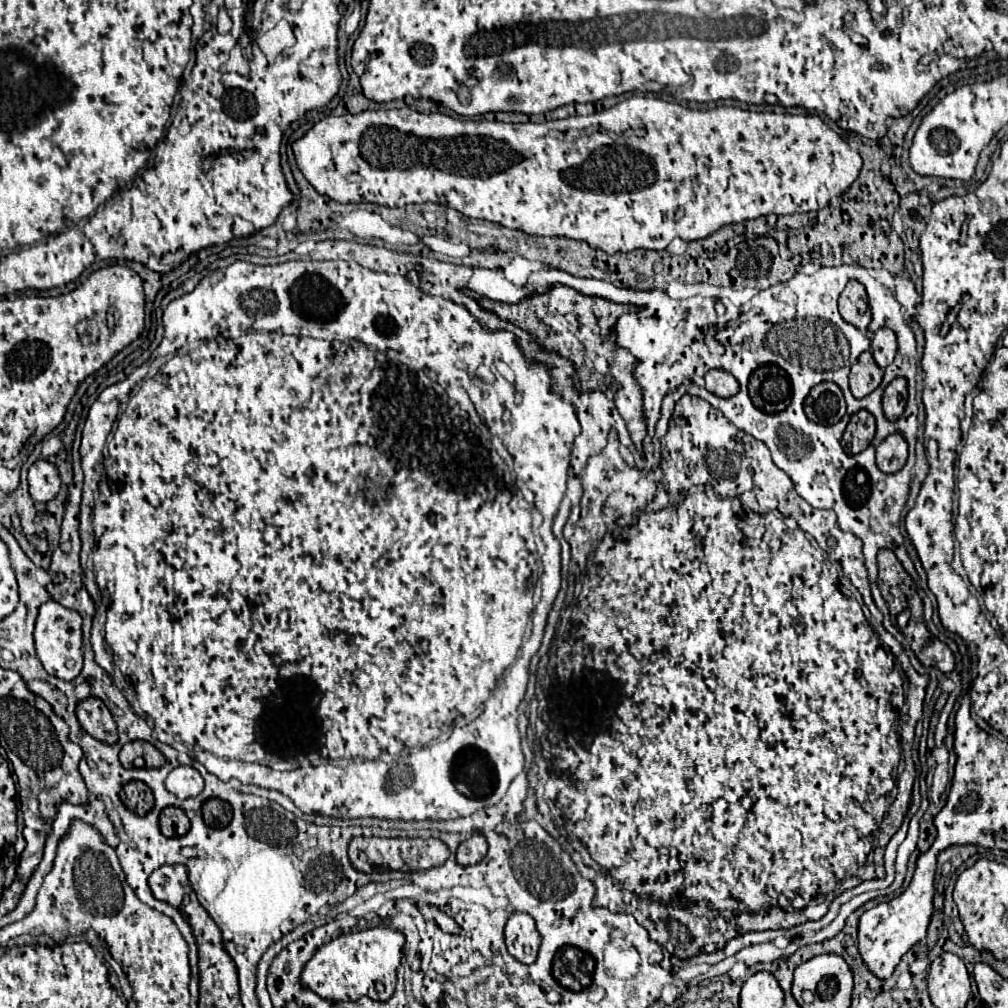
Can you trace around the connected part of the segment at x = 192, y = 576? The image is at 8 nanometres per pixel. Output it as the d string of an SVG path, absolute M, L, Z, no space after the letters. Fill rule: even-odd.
M236 261L236 263L232 263L232 265L230 265L230 267L226 267L226 269L220 269L220 271L214 271L214 273L210 273L210 275L208 275L208 277L204 277L204 279L202 279L202 281L200 281L200 283L198 283L198 287L196 287L196 289L194 289L194 291L192 291L192 293L186 293L186 295L182 295L182 297L180 297L180 299L174 299L174 301L172 301L172 303L170 303L170 305L168 305L168 307L166 307L166 309L164 309L164 339L162 339L162 343L160 343L160 347L158 347L158 349L156 349L156 351L154 351L154 353L152 353L152 357L150 357L150 359L148 359L148 361L146 361L146 363L144 363L144 365L140 365L140 367L138 367L138 369L134 369L134 371L132 371L132 373L130 373L130 375L128 375L128 377L126 377L126 379L124 379L124 381L120 381L120 383L116 383L116 385L112 385L112 387L106 387L106 389L104 389L104 391L102 391L102 393L100 393L100 397L98 397L98 399L96 399L96 401L94 401L94 403L92 403L92 407L90 407L90 413L88 413L88 419L86 419L86 425L84 425L84 431L82 431L82 445L80 445L80 455L82 455L82 469L84 469L84 495L82 495L82 505L80 505L80 537L82 537L82 551L84 551L84 553L86 553L86 555L88 555L88 553L90 553L90 551L92 551L92 547L94 547L94 551L92 551L92 561L94 561L94 573L96 573L96 583L98 583L98 587L100 587L100 593L102 593L102 601L104 601L104 605L106 605L106 609L108 609L108 619L106 619L106 639L104 639L104 633L102 633L102 631L104 631L104 623L102 623L102 619L100 619L100 615L98 615L98 617L96 617L96 619L94 619L94 625L92 625L92 637L90 637L90 641L92 641L92 649L94 649L94 657L96 657L96 663L98 663L98 665L100 665L100 667L102 667L102 669L106 669L106 671L108 671L108 673L110 673L110 675L112 675L112 673L114 673L114 663L116 663L116 665L118 665L118 667L120 667L120 671L122 671L122 675L124 675L124 679L126 679L126 681L128 681L128 687L130 687L130 685L132 685L132 693L134 693L134 699L133 699L133 700L132 700L132 701L131 701L131 706L132 706L132 708L133 708L133 710L134 710L134 712L135 712L135 713L136 713L136 714L138 714L138 715L139 715L139 716L144 716L144 714L143 714L143 712L142 712L142 711L144 711L144 713L146 713L146 715L148 715L148 717L150 717L150 719L152 719L152 721L154 721L154 725L156 725L156 727L158 727L158 728L160 728L160 729L162 729L162 731L166 731L166 733L168 733L168 735L172 735L172 737L174 737L174 739L176 739L176 741L180 741L180 743L184 743L184 745L186 745L186 747L188 747L188 749L190 749L190 751L192 751L192 755L194 755L194 759L196 759L196 761L200 761L200 763L202 763L202 765L204 765L204 767L206 767L206 769L208 769L208 771L210 771L210 773L214 773L214 775L216 775L216 777L218 777L218 779L222 779L222 781L228 781L228 779L238 779L238 781L242 781L242 783L252 783L252 785L258 785L258 787L264 787L264 789L274 789L274 791L280 791L280 793L282 793L282 795L286 795L286 797L290 797L290 799L292 799L292 803L294 803L294 805L296 805L296 807L298 807L298 809L300 809L300 811L302 811L302 813L306 813L306 815L310 815L310 813L318 813L318 815L328 815L328 817L336 817L336 819L362 819L362 817L376 817L376 819L402 819L402 821L448 821L448 819L458 819L458 817L468 817L468 815L472 815L472 813L476 813L476 811L480 811L480 809L486 809L486 807L492 807L492 805L496 805L496 803L498 803L498 801L500 801L500 797L504 797L504 795L506 795L506 791L508 791L508 785L510 785L510 783L512 783L512 779L514 779L514 777L516 777L516 775L518 775L518 773L520 773L520 771L522 771L522 769L524 769L524 755L522 755L522 749L520 749L520 733L518 733L518 705L520 705L520 701L522 701L522 699L524 699L524 693L526 693L526 683L528 683L528 661L530 661L530 659L532 659L532 657L534 657L534 653L536 653L536 651L538 651L538 647L540 647L540 643L542 643L542 635L544 635L544 627L546 627L546 619L548 619L548 613L550 613L550 611L552 611L552 603L554 603L554 599L556 599L556 595L558 595L558 591L560 591L560 543L558 543L558 541L556 541L556 537L554 537L554 534L553 534L553 532L552 532L552 519L554 519L554 515L556 515L556 511L558 511L558 505L560 505L560 501L562 501L562 497L564 497L564 491L566 491L566 477L568 477L568 465L570 465L570 449L572 449L572 439L576 439L576 437L578 437L578 433L580 433L580 423L578 423L578 417L576 417L576 411L574 411L574 407L572 407L572 403L570 403L570 401L564 401L564 399L560 399L560 397L558 397L558 395L556 395L556 393L552 393L552 391L550 391L550 375L548 375L548 371L546 371L546 367L542 367L542 365L534 365L534 363L528 363L528 361L526 361L526 359L524 359L524 355L522 355L522 351L520 351L520 349L518 349L518 347L516 347L516 337L514 337L514 335L512 335L512 333L508 333L508 331L486 331L486 329L482 329L482 327L480 327L480 325L478 325L478 323L476 323L476 319L474 319L474 317L472 317L472 315L470 315L470 313L468 313L468 311L466 311L466 309L464 309L464 307L460 307L460 305L456 305L456 303L452 303L452 301L448 301L448 299L442 299L442 297L432 297L432 295L426 295L426 293L422 293L422 291L420 291L420 289L418 289L418 287L414 287L414 285L410 285L410 281L406 281L406 277L400 277L400 275L388 275L388 273L374 273L374 271L370 271L370 269L364 269L364 267L360 267L360 265L358 265L358 263L356 263L356 261L286 261L286 263L280 263L280 265L270 265L270 267L262 267L262 265L254 265L254 263L244 263L244 261ZM310 333L312 333L312 349L308 349L308 337L306 337L306 335L310 335ZM496 359L502 359L502 361L504 361L504 363L506 363L506 365L508 365L508 367L510 367L510 369L512 369L512 371L514 371L514 377L516 377L516 379L514 379L514 383L510 383L510 381L506 381L506 379L504 379L504 377L502 377L502 375L500 375L500 373L498 373L498 369L496 369L496 367L494 367L494 363L496 363ZM480 365L488 365L488 367L492 367L492 373L494 373L494 377L496 377L496 381L494 381L494 383L488 383L488 381L482 381L482 379L480 379L480 377L477 377L477 375L476 375L476 370L477 370L477 369L478 369L478 367L480 367ZM516 391L520 391L520 393L522 393L522 403L518 403L518 401L516 401ZM116 421L118 421L118 425L116 425L116 431L114 431L114 437L112 437L112 441L110 441L110 443L108 443L108 457L106 457L106 455L104 455L104 445L106 445L106 437L108 437L108 433L110 433L110 431L112 431L112 427L114 427L114 425L115 425L115 423L116 423ZM484 425L486 425L486 427L488 427L488 429L490 429L490 433L492 433L492 435L498 435L498 436L492 436L492 437L491 437L491 439L490 439L490 437L488 437L488 435L484 435L484 437L482 437L482 431L480 431L480 428L481 428L481 429L482 429L482 430L483 430L483 429L486 429L486 427L485 427L485 426L484 426ZM492 447L494 447L494 448L495 448L495 450L496 450L496 451L497 451L497 453L498 453L498 454L499 454L499 456L500 456L500 457L501 457L501 458L502 458L502 459L503 459L503 460L504 460L504 461L505 461L505 463L506 463L506 464L507 464L507 465L508 465L508 466L509 466L509 468L510 468L510 469L511 469L511 470L512 470L512 468L513 468L513 459L514 459L514 471L516 471L516 477L518 477L518 479L520 479L520 481L524 481L524 483L526 483L526 485L528 485L528 489L532 489L532 491L534 491L534 494L533 494L533 503L526 503L526 500L525 500L525 498L524 498L524 497L522 497L522 493L520 493L520 489L518 489L518 487L516 487L516 485L514 485L514 481L512 481L512 477L510 477L510 471L508 471L508 469L504 469L504 461L502 461L502 459L500 459L500 457L498 457L498 455L496 455L496 451L494 451L494 449L492 449ZM358 499L364 499L364 509L362 509L362 507L360 507L360 503L358 503ZM462 717L466 717L466 721L462 721L462 725L458 725L458 729L454 729L454 733L446 733L446 737L450 737L450 741L442 741L442 745L434 745L434 749L428 749L428 747L430 747L430 745L432 745L432 743L434 743L434 739L438 739L438 737L440 737L440 735L442 735L442 727L444 727L444 725L450 725L450 723L456 723L456 721L458 721L458 719L462 719ZM236 763L246 763L246 765L266 765L266 767L236 767ZM474 787L476 787L476 791L480 791L480 793L482 793L482 799L480 799L480 797L478 797L478 799L476 799L476 797L468 797L468 795L470 795L470 793L472 793L472 791L474 791Z

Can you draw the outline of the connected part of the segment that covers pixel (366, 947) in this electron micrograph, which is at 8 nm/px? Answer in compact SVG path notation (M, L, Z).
M368 929L352 935L340 935L338 939L324 945L316 957L302 971L302 985L314 989L324 999L332 1001L356 1001L362 995L384 1001L394 993L396 967L400 965L400 953L404 935L394 929Z

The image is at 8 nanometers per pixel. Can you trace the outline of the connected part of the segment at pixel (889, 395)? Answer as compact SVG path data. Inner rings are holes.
M894 379L886 387L884 397L882 397L882 407L884 407L886 419L896 421L904 413L906 397L908 397L908 393L906 393L906 379Z

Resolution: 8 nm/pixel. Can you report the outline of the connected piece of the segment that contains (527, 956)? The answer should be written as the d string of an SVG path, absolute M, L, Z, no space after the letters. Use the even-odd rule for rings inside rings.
M512 913L504 929L504 941L506 941L508 953L520 963L532 965L536 961L538 949L540 949L540 935L530 915Z

